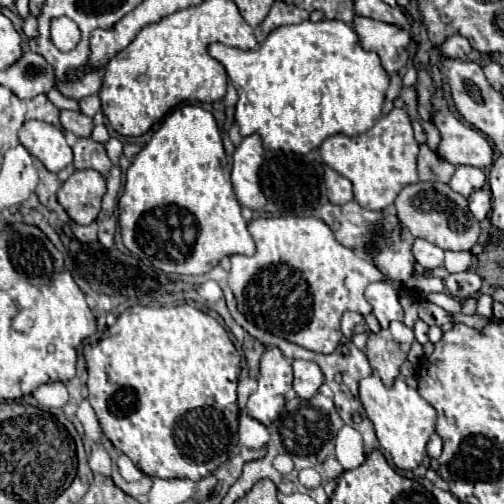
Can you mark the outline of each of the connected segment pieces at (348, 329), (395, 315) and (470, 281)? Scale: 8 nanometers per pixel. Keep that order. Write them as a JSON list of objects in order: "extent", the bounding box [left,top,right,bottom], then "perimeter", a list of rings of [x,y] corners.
[{"extent":[340,311,366,339],"perimeter":[[[346,311],[346,313],[342,315],[342,321],[340,321],[342,335],[344,335],[346,339],[350,339],[352,335],[364,331],[364,325],[366,325],[366,323],[364,323],[364,317],[362,317],[360,313],[354,313],[354,311]]]},{"extent":[366,281,404,329],"perimeter":[[[378,281],[370,283],[366,289],[366,299],[372,305],[372,313],[376,315],[382,329],[388,329],[390,321],[402,321],[404,311],[398,303],[398,293],[392,285]]]},{"extent":[446,271,482,299],"perimeter":[[[464,271],[464,273],[456,273],[456,275],[450,275],[446,279],[446,289],[450,291],[450,295],[454,299],[466,299],[466,297],[472,297],[480,291],[482,287],[482,279],[476,271]]]}]

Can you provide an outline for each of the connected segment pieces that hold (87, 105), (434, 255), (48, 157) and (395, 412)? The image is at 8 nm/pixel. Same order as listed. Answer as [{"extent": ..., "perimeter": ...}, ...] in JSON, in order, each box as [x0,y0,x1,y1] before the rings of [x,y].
[{"extent":[78,95,100,117],"perimeter":[[[96,95],[78,99],[78,105],[80,105],[80,113],[84,113],[84,115],[88,115],[88,117],[94,117],[94,115],[100,111],[100,99],[98,99]]]},{"extent":[412,239,444,269],"perimeter":[[[414,239],[412,251],[422,267],[426,267],[426,269],[444,267],[444,249],[440,249],[438,245],[434,245],[426,239]]]},{"extent":[18,121,72,173],"perimeter":[[[26,121],[18,131],[18,139],[30,155],[38,157],[52,173],[58,173],[62,167],[72,163],[72,149],[66,143],[64,133],[46,121]]]},{"extent":[360,373,436,469],"perimeter":[[[376,373],[360,381],[360,401],[368,419],[374,423],[380,445],[392,455],[394,465],[398,469],[416,469],[426,453],[426,443],[434,433],[436,409],[424,401],[416,389],[408,387],[402,377],[398,377],[392,387],[386,387]]]}]

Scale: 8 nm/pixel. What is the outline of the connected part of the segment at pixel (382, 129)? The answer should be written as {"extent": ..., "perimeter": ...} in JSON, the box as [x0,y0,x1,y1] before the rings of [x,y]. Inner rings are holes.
{"extent":[320,109,418,211],"perimeter":[[[392,109],[388,115],[380,117],[372,129],[362,135],[348,137],[348,135],[334,135],[328,137],[320,145],[322,161],[352,181],[354,185],[354,199],[360,207],[368,211],[384,211],[388,209],[396,195],[410,183],[418,181],[416,173],[416,157],[418,157],[418,143],[412,133],[410,117],[404,109]]]}

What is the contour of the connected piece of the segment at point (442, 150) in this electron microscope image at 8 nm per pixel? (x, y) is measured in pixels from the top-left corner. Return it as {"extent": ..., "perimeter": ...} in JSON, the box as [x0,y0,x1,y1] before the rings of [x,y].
{"extent":[430,89,492,169],"perimeter":[[[436,89],[430,103],[434,107],[432,123],[436,125],[442,137],[436,153],[452,165],[472,165],[478,169],[490,167],[492,147],[476,129],[466,127],[450,113],[442,89]]]}

